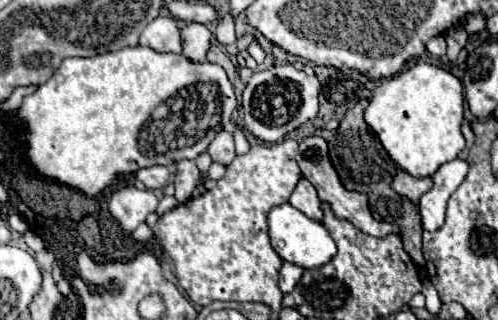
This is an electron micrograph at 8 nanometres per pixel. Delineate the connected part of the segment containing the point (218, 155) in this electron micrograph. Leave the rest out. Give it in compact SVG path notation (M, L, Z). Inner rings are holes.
M220 130L220 132L216 134L216 138L210 142L208 154L212 156L214 162L218 162L218 164L222 164L222 166L228 166L228 164L236 158L232 134L226 132L226 130Z

